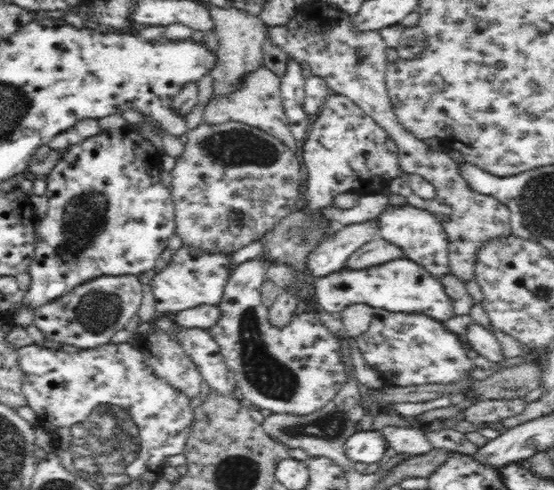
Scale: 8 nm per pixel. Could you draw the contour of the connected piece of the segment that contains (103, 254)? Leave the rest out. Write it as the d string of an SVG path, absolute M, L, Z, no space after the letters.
M126 127L113 131L105 131L94 137L88 138L81 144L76 144L65 151L62 158L57 162L46 180L46 195L48 197L49 209L47 215L39 221L37 220L36 232L37 240L35 257L33 263L27 271L27 276L31 278L31 285L26 291L26 296L22 301L21 307L31 306L33 311L36 307L44 306L46 303L52 302L54 299L60 298L62 295L69 293L72 289L82 283L87 283L92 279L105 275L139 275L153 269L155 261L168 245L168 239L176 233L175 226L175 207L173 196L170 195L170 187L166 187L165 183L161 183L161 153L149 142L144 139L138 131L132 131Z

